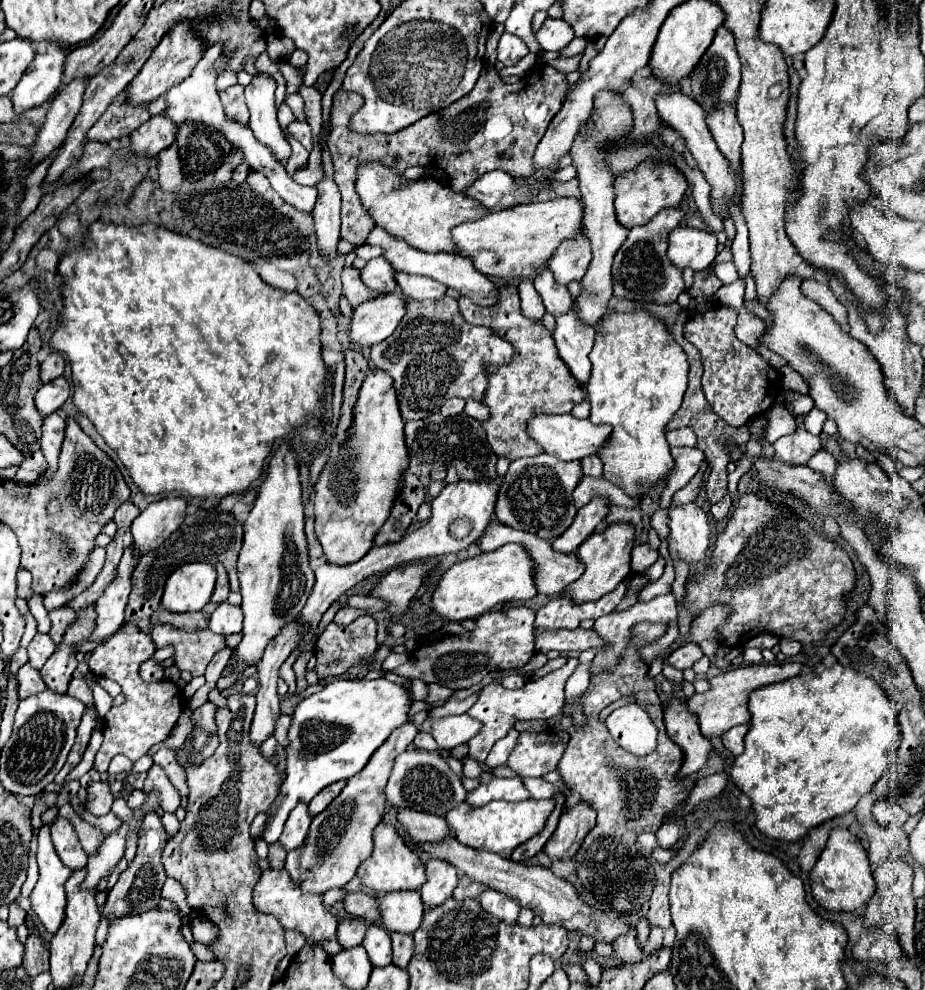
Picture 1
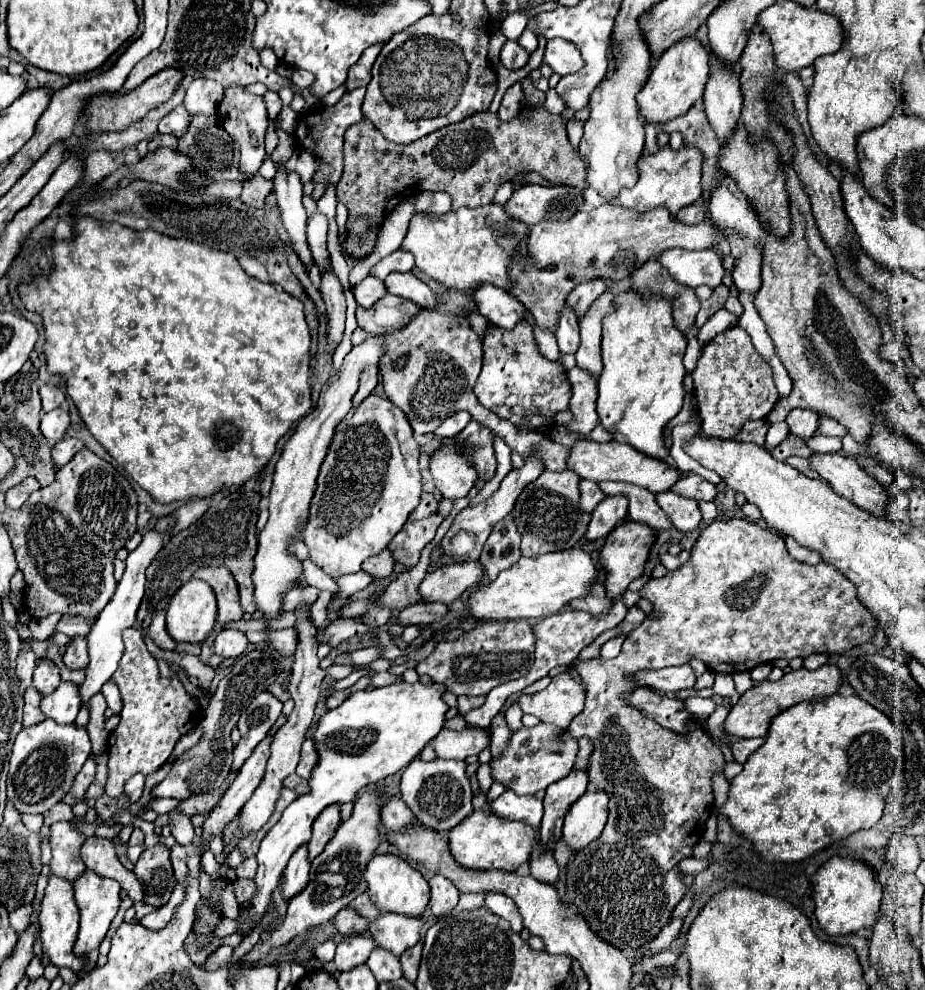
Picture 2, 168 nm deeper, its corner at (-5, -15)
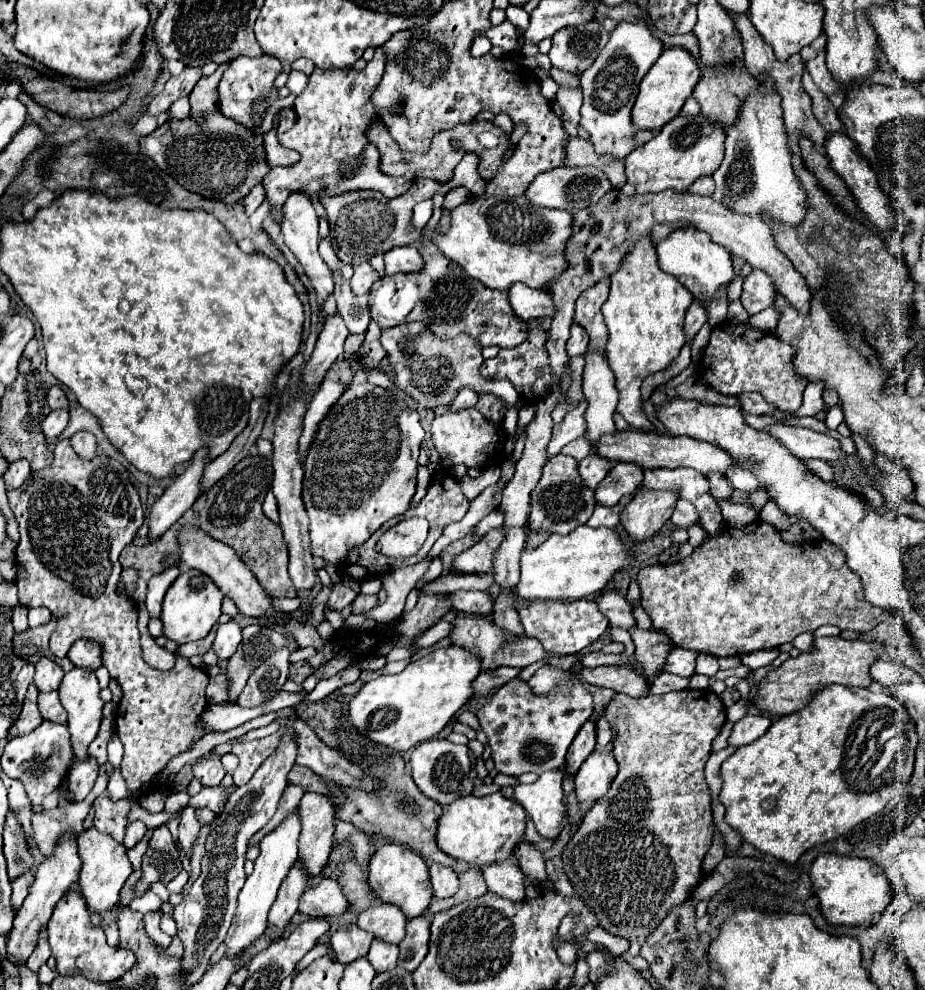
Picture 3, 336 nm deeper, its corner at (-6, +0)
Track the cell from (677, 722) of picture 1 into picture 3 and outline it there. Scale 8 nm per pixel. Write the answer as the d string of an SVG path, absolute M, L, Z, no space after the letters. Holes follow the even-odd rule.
M598 666L598 668L582 668L582 678L592 686L612 688L616 692L628 694L632 698L640 698L648 694L648 682L644 676L636 674L630 666Z

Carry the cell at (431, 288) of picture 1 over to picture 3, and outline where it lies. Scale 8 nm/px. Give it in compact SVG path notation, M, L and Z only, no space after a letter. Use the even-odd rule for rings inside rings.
M414 244L392 248L386 252L386 274L398 274L398 272L418 272L422 270L422 256Z

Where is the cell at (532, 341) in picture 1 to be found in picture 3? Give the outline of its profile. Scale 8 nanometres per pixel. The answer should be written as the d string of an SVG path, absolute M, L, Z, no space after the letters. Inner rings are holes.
M530 320L530 332L528 338L514 346L514 348L504 348L498 352L496 358L486 360L482 366L482 376L486 378L508 378L514 386L542 386L542 392L548 392L550 388L550 364L548 364L548 352L546 352L546 332L542 330L542 326L536 320Z

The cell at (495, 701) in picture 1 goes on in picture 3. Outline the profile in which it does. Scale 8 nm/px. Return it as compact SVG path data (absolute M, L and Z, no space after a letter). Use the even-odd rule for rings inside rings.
M544 666L528 680L528 684L534 688L536 694L548 694L550 690L556 688L558 682L568 680L568 678L572 678L570 672L562 672L562 670L556 670L552 666Z

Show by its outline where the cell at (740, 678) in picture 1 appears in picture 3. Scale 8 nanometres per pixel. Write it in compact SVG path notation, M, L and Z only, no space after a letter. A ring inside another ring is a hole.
M816 638L814 652L804 652L796 658L788 658L780 668L766 674L758 688L756 706L776 716L786 716L802 710L816 692L832 684L844 686L864 686L868 688L874 680L870 676L870 666L878 660L878 644L866 640L844 640L844 638Z

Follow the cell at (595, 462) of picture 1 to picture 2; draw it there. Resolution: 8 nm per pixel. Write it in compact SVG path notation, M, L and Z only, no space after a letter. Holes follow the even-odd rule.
M601 481L599 487L605 491L605 495L625 495L629 499L629 517L633 521L647 523L649 527L655 527L659 531L673 529L667 515L661 511L661 507L655 501L655 493L649 493L649 489L621 483L621 481Z

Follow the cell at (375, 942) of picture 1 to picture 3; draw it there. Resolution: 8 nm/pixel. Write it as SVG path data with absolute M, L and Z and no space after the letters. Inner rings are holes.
M374 940L370 946L370 952L366 956L370 960L370 964L374 966L376 972L386 972L390 968L396 968L398 962L398 946L388 944L384 940Z

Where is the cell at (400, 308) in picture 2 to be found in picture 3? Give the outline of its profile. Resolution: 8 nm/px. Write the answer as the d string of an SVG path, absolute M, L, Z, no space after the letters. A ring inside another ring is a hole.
M432 240L420 246L420 254L424 260L422 272L384 276L374 282L370 290L370 314L380 328L386 330L418 320L444 340L450 340L458 334L470 334L470 338L474 338L482 348L512 348L526 340L528 324L514 316L514 310L508 302L508 292L486 288L482 282L466 276L458 264L446 260L446 256L438 252L438 246Z

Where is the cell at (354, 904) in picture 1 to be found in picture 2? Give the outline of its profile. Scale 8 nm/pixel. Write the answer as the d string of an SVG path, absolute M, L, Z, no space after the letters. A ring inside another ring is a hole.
M345 907L341 909L335 919L333 919L333 925L335 929L341 933L341 935L359 935L359 933L365 933L369 931L369 921L365 917L361 917L355 909L351 907Z

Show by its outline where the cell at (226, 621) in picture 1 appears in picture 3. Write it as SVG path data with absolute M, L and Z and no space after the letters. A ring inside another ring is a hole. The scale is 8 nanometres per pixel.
M230 620L226 624L220 624L218 632L216 632L216 640L212 644L212 650L218 656L218 662L224 662L228 658L234 656L240 640L242 640L242 628L238 626L236 620Z

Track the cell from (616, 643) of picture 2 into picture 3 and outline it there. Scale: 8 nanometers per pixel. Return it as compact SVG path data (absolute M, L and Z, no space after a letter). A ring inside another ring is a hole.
M630 628L632 640L636 644L636 660L644 668L644 676L652 678L658 676L664 668L664 660L668 652L674 648L670 640L666 638L664 632L654 632L654 630L640 630L640 628Z

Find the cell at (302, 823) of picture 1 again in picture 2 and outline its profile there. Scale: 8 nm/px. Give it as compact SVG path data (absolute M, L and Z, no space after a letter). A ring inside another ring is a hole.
M301 845L289 859L285 871L283 871L283 895L285 899L291 899L299 891L305 889L309 883L309 857L307 857L307 845Z

